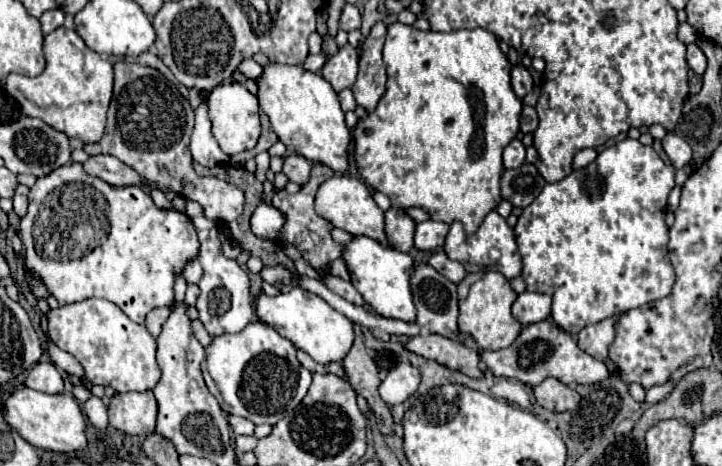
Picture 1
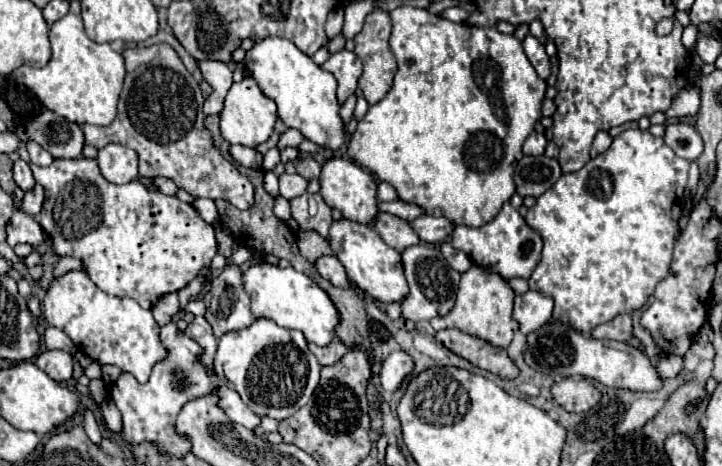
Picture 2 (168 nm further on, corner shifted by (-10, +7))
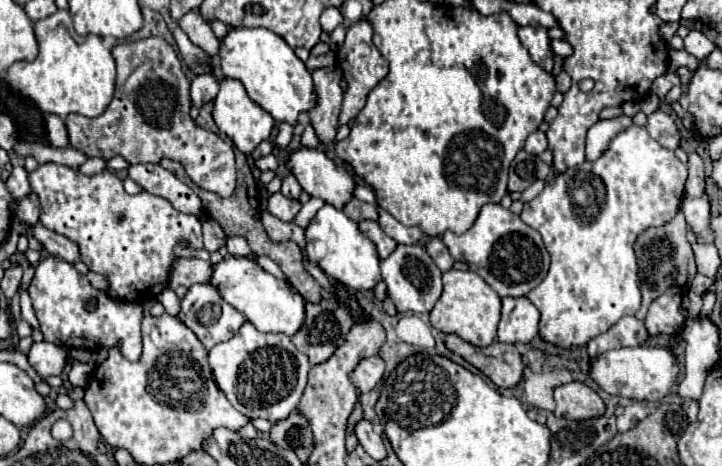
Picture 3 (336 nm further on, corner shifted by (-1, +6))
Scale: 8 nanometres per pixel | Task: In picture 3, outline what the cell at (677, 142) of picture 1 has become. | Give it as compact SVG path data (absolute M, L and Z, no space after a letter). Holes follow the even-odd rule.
M656 109L654 113L648 115L646 131L650 133L652 139L656 139L666 149L674 151L674 149L680 147L680 131L678 131L676 121L668 113L664 113L660 109Z

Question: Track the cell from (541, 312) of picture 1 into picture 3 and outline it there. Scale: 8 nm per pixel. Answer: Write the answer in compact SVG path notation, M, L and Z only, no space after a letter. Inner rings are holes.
M504 297L498 323L498 341L530 343L538 335L538 309L526 297Z

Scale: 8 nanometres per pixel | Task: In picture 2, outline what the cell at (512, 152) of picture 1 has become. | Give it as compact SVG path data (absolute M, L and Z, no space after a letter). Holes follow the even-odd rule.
M531 132L523 144L523 154L525 156L539 156L545 152L545 144L547 144L547 138L543 134Z

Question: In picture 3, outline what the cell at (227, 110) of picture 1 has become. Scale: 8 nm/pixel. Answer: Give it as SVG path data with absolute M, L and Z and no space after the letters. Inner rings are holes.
M222 79L220 81L220 91L218 91L216 99L214 99L214 111L212 111L212 115L214 115L214 121L220 127L220 131L226 133L232 139L234 147L240 149L246 155L250 155L260 141L268 139L272 127L276 125L274 117L270 113L266 113L258 103L254 103L246 95L244 85L240 81L234 81L234 79Z

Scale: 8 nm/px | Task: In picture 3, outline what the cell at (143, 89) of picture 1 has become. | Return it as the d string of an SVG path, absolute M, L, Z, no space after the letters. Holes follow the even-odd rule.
M148 37L148 39L140 39L140 41L126 41L126 43L118 43L112 49L112 57L114 61L144 61L142 65L138 65L128 81L116 89L112 103L108 105L108 109L100 115L100 117L84 117L78 113L72 113L66 117L66 127L70 123L70 145L74 149L84 151L88 157L102 157L102 159L112 159L116 155L122 155L130 165L136 163L160 163L160 159L168 157L172 161L180 161L188 173L188 177L202 189L212 191L220 197L230 197L230 193L236 187L236 167L234 167L234 149L232 145L228 145L226 141L222 141L216 133L210 133L206 129L196 127L196 123L190 117L190 81L186 79L186 75L182 73L180 61L174 53L174 49L160 37ZM138 93L152 93L154 97L146 97L146 99L136 99L134 95Z

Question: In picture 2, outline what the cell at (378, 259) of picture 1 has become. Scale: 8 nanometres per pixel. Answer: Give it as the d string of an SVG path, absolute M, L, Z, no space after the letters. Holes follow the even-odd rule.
M345 218L339 222L333 222L331 248L341 260L341 264L345 266L349 280L355 282L357 288L371 294L375 300L383 304L391 304L391 302L401 304L407 298L409 286L405 280L405 272L403 272L401 252L395 248L389 248L373 228L345 220Z

